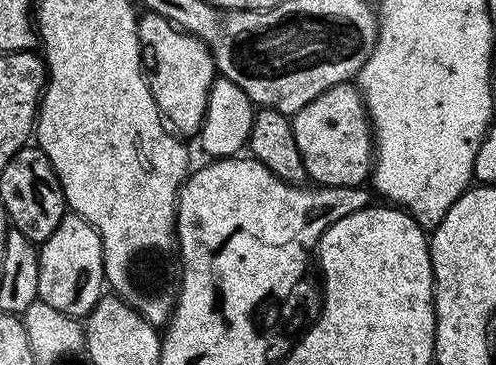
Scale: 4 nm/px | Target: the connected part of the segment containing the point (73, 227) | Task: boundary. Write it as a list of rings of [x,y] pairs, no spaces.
[[[64,215],[57,230],[39,248],[39,299],[61,314],[86,318],[105,295],[103,275],[108,272],[98,230],[85,218]]]

